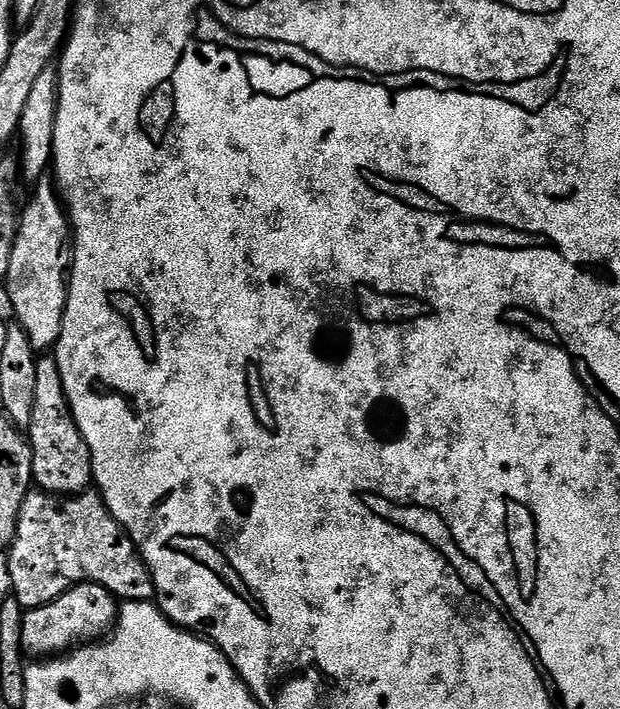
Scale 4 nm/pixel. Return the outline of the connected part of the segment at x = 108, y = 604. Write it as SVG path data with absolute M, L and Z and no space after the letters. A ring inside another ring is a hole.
M97 583L76 584L54 602L23 615L22 651L30 658L50 658L76 645L97 641L113 629L117 615L118 602L112 592Z

